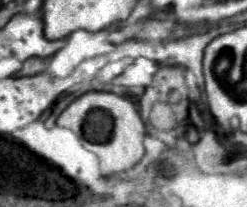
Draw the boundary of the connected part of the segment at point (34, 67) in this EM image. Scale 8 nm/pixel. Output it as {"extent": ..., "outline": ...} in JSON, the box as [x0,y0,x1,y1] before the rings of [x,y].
{"extent":[18,57,50,75],"outline":[[[30,57],[30,59],[24,61],[24,65],[18,71],[18,75],[38,75],[38,73],[42,73],[48,67],[48,63],[50,63],[50,57],[46,57],[46,59]]]}

